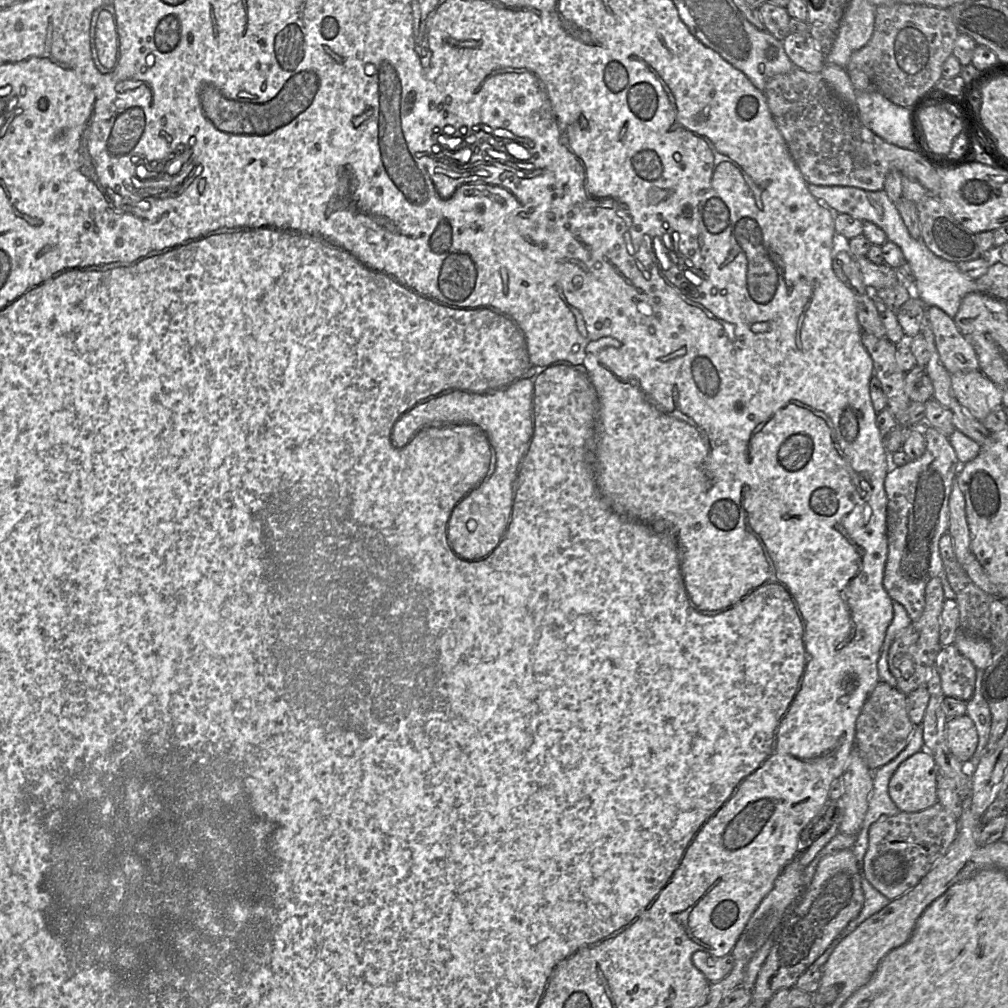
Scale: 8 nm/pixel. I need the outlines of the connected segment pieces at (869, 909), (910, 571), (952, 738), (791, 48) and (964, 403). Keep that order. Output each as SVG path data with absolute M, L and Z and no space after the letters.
M863 875L861 878L861 888L864 895L864 903L859 915L847 924L847 926L832 941L832 943L825 950L825 952L811 964L812 966L821 968L828 960L835 947L848 934L854 931L857 926L859 926L867 918L869 918L870 916L884 908L886 905L888 905L891 901L887 897L882 895L878 890L876 890Z
M925 425L926 449L921 457L903 466L892 466L884 488L887 495L888 555L883 586L891 599L900 603L912 621L917 620L925 606L925 588L930 579L944 571L939 542L948 533L949 497L962 464L949 438Z
M968 715L948 719L946 741L950 751L960 762L968 762L973 758L979 735Z
M790 33L782 42L787 56L795 67L809 73L821 72L825 56L811 36Z
M980 369L951 374L951 387L959 404L982 421L1002 405L1002 391Z

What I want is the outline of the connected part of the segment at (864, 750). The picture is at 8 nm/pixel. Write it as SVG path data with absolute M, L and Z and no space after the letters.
M879 681L867 698L856 721L855 749L871 771L893 760L907 745L915 725L907 711L907 695L897 688Z

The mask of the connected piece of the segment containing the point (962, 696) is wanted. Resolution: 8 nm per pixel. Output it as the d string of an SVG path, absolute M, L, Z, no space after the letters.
M955 644L943 647L937 655L935 667L940 675L945 697L969 701L974 693L976 667L963 656Z

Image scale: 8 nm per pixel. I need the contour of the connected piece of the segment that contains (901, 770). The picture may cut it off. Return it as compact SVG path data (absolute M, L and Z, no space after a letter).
M926 749L903 761L889 782L889 796L902 812L932 807L937 798L937 766Z

